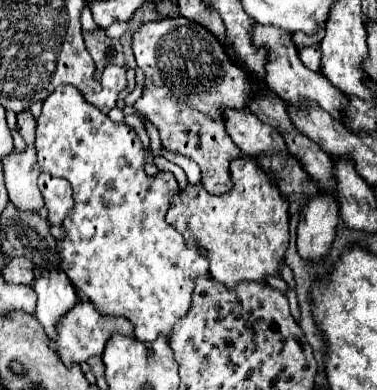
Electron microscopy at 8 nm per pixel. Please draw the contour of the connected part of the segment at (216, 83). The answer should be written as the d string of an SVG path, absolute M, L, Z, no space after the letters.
M185 17L177 19L157 19L151 23L143 23L131 39L131 49L135 55L135 63L145 73L145 89L141 99L135 103L135 109L147 115L153 125L159 129L163 145L179 155L193 159L201 167L201 183L207 191L219 195L231 189L231 175L229 175L229 161L237 157L245 157L223 127L221 107L231 109L245 109L247 99L253 97L257 85L249 79L249 75L237 67L225 53L225 47L199 23L193 23Z

